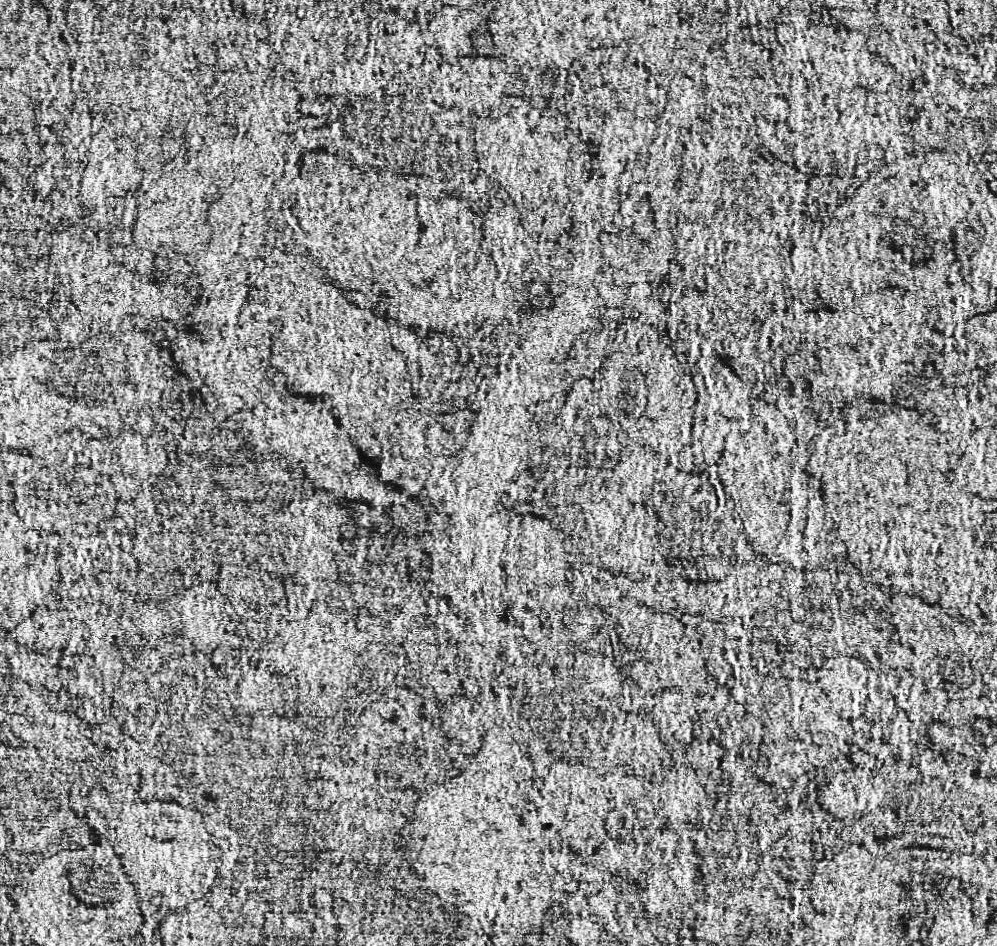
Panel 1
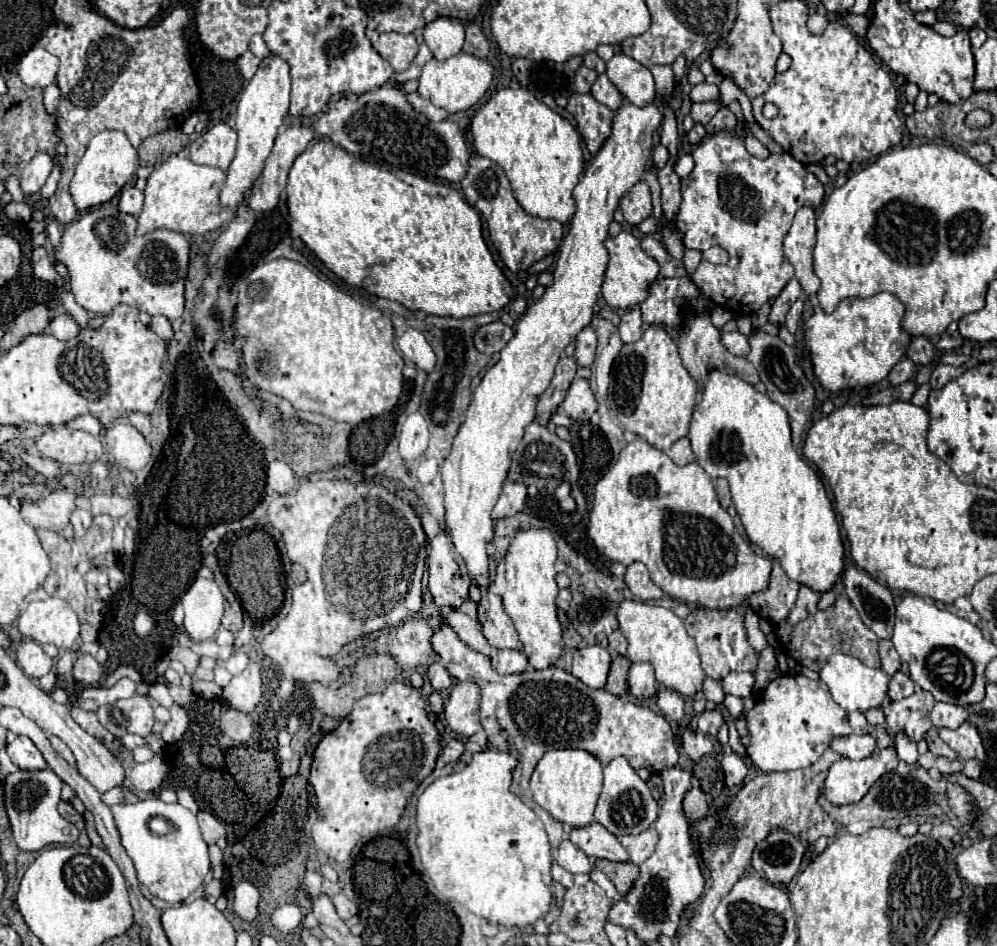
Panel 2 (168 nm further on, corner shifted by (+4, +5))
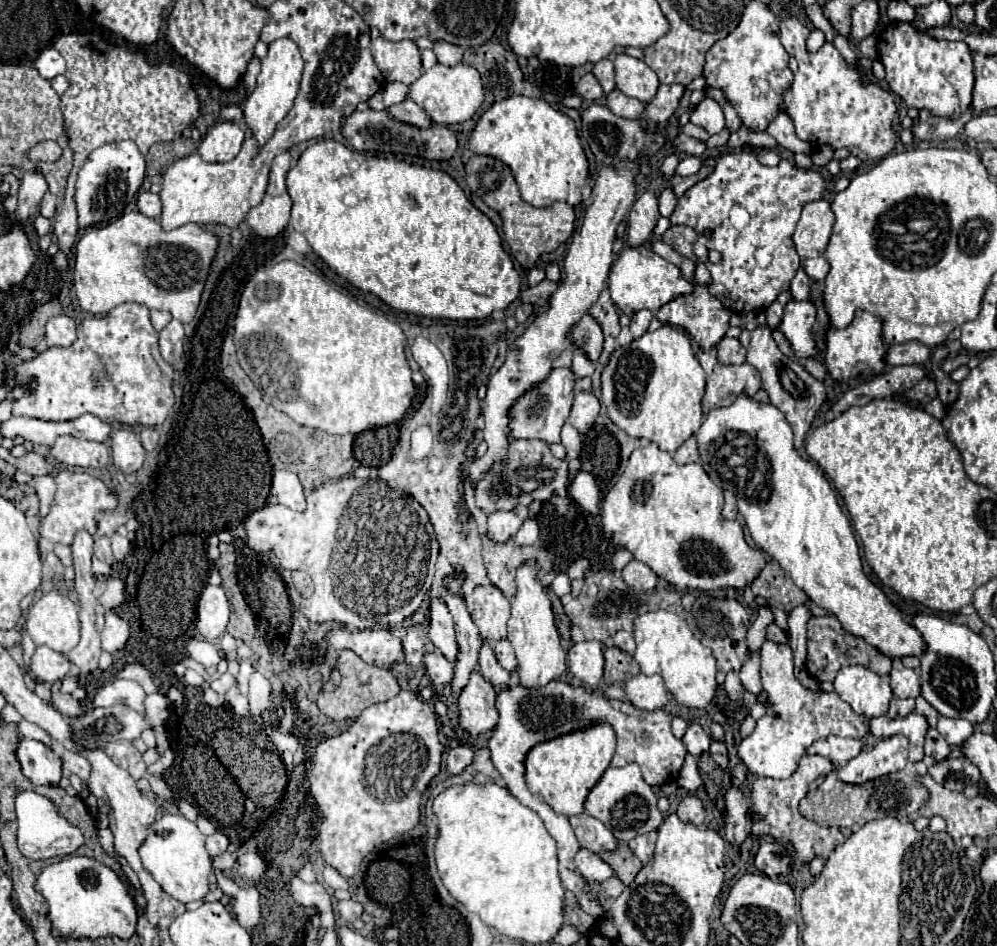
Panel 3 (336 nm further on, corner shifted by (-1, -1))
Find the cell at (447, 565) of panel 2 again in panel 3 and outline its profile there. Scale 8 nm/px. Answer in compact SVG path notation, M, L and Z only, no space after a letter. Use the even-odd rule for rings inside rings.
M446 588L442 590L442 600L446 602L452 618L454 618L454 628L456 628L456 642L458 642L458 660L454 662L454 680L450 682L452 694L458 696L462 688L468 684L470 674L478 666L478 652L482 648L482 636L472 622L464 598L454 596Z

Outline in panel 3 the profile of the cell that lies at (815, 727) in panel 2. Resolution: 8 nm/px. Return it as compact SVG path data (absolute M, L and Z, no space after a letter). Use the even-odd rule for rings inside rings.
M766 640L760 648L760 656L760 676L764 690L768 692L768 708L766 714L756 722L756 730L738 744L738 756L752 774L788 778L814 740L826 738L830 734L862 738L868 732L858 714L836 692L812 692L794 678L793 652L788 644Z

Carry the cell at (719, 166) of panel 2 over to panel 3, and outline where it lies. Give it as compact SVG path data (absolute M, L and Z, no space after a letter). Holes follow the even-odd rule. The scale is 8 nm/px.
M740 150L716 158L714 172L684 192L670 222L690 226L698 232L694 254L712 274L712 284L708 286L710 294L736 314L758 312L768 308L780 292L790 288L790 280L800 266L792 234L804 202L820 200L822 192L824 178L818 172L800 170L788 160L780 160L778 166L768 168L758 162L754 152ZM708 228L712 236L704 236ZM710 248L722 254L720 264L710 264Z

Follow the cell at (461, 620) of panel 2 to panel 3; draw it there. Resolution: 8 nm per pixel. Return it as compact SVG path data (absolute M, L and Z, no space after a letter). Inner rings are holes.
M484 642L484 646L482 646L482 650L480 650L480 660L478 660L478 664L480 664L480 672L482 672L482 676L498 690L498 692L502 692L502 688L508 688L510 686L510 672L506 672L500 664L498 664L498 660L496 660L496 656L494 656L494 652L492 652L492 648L490 648L490 644L488 642Z

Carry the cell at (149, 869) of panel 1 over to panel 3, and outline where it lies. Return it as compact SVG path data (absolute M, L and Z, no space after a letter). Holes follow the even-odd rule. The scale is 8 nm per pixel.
M164 814L160 816L140 848L140 858L144 868L154 876L154 880L168 892L172 898L180 902L194 902L202 900L208 892L208 876L212 872L210 856L204 848L204 834L198 826L186 820L180 814Z

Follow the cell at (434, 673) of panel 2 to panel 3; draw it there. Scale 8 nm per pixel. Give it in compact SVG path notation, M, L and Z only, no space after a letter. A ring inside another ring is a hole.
M426 652L424 666L426 666L426 672L428 672L432 684L450 684L452 676L454 676L454 668L440 652Z

